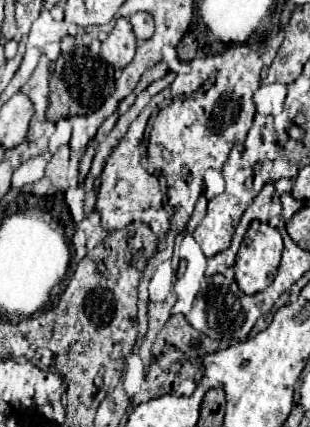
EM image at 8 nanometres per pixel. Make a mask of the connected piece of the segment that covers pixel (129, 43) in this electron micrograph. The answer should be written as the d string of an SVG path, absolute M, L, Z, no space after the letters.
M119 17L109 37L101 43L101 57L107 63L111 63L115 69L121 69L131 63L135 55L135 47L137 47L137 41L135 41L131 23Z

